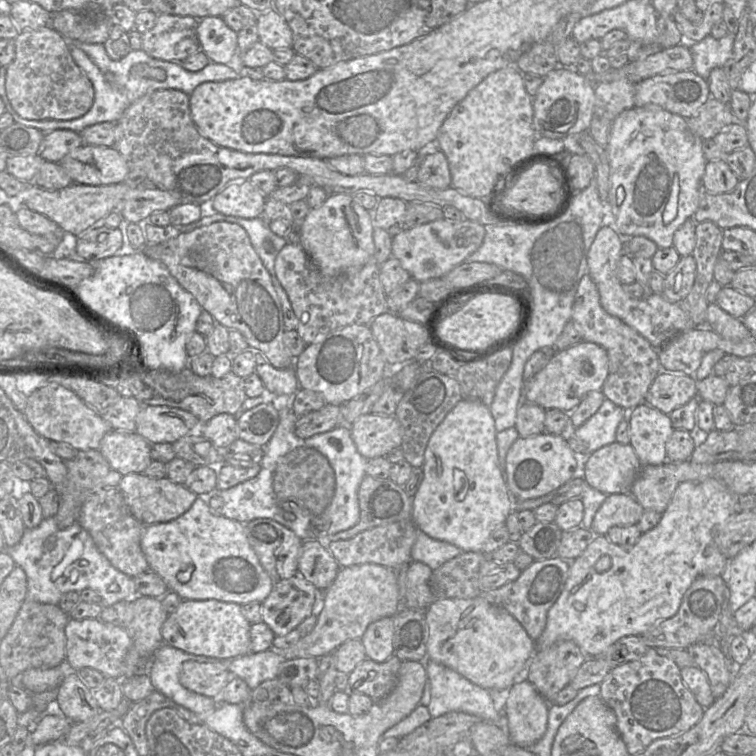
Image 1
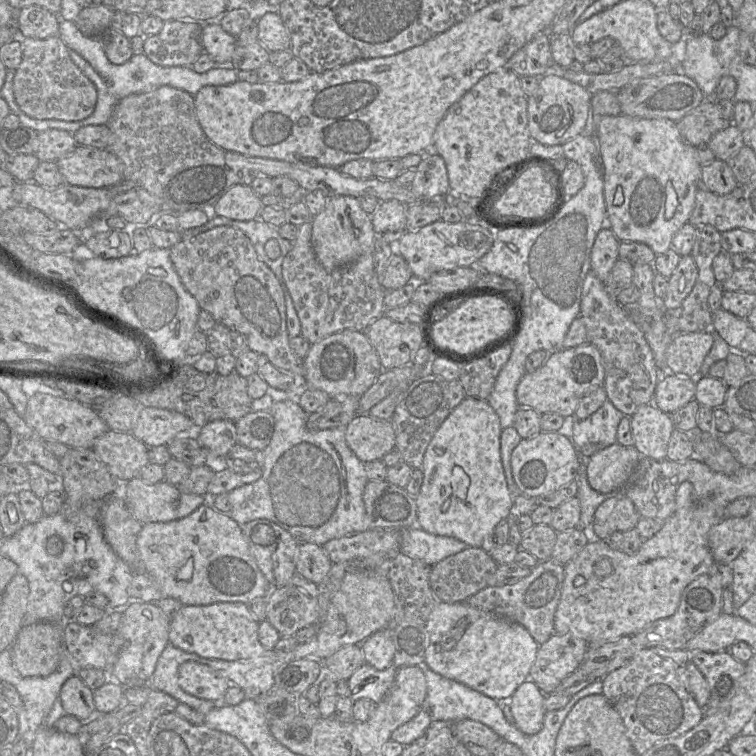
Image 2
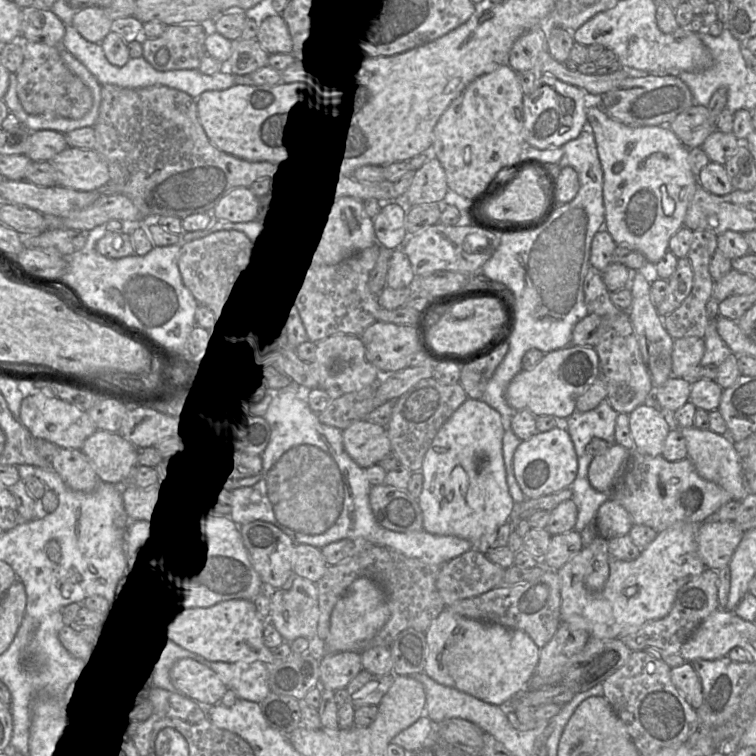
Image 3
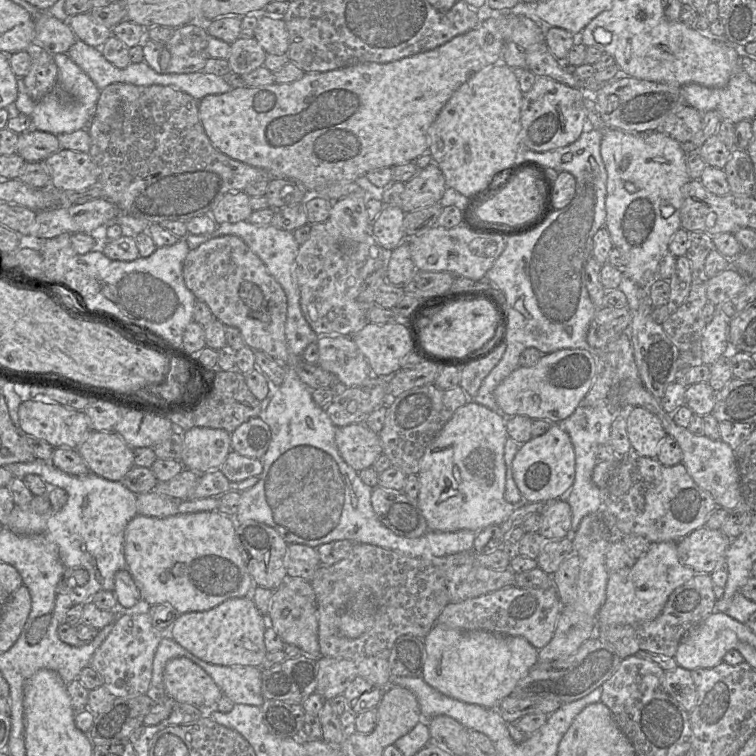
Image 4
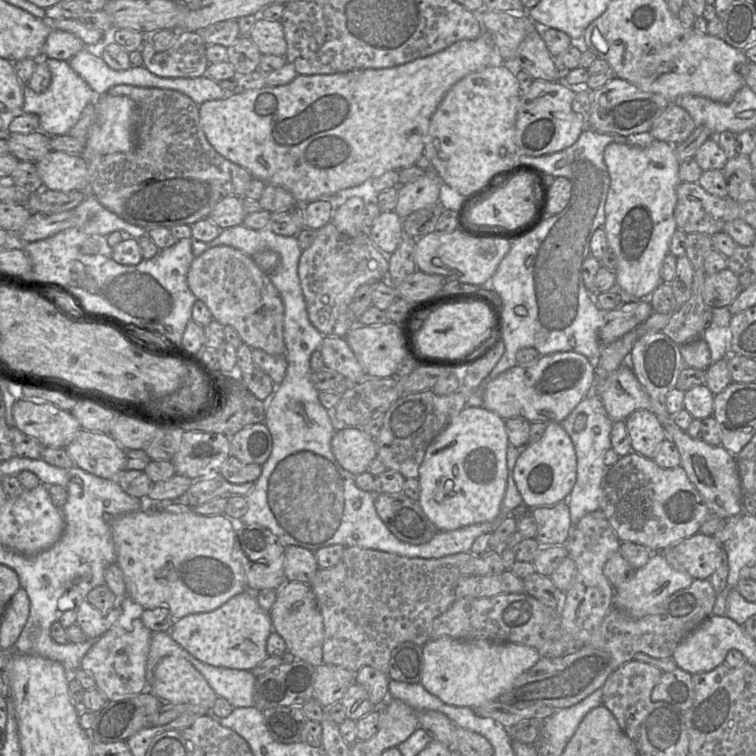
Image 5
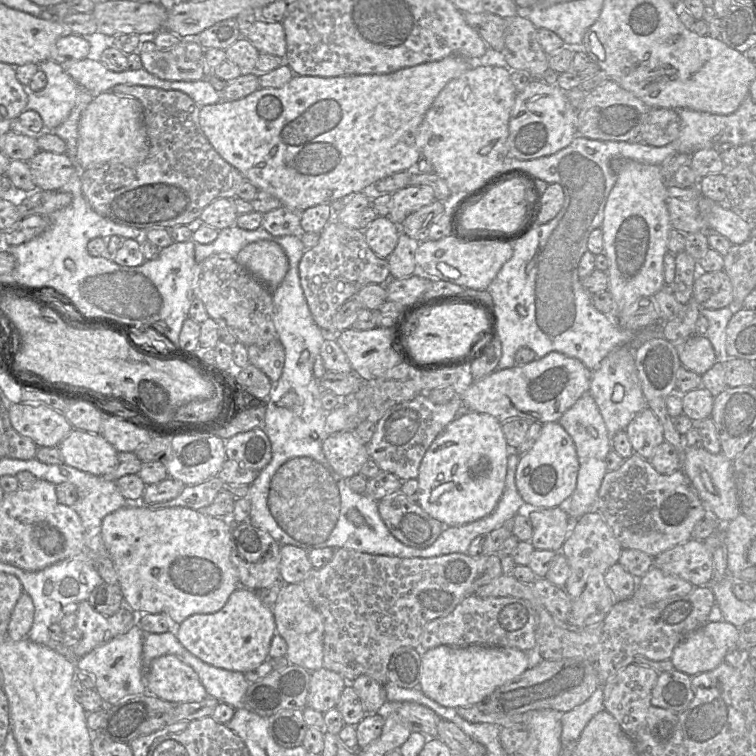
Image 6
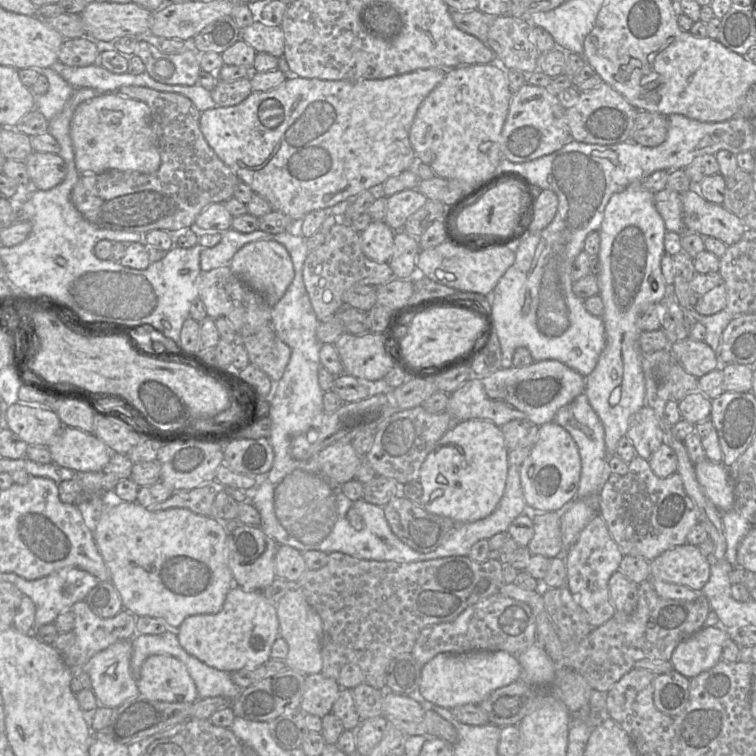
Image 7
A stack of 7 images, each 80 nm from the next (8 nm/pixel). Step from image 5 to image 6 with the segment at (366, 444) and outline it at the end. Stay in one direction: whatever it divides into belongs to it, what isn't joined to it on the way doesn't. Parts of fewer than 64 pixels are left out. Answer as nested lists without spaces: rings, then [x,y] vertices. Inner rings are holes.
[[[353,431],[328,436],[323,442],[323,453],[334,471],[345,479],[359,474],[369,459],[367,446],[357,439]]]

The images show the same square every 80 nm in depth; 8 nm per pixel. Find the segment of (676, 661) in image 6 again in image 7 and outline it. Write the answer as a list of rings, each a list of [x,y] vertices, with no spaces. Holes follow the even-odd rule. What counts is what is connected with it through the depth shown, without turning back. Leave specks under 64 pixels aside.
[[[704,626],[674,649],[670,662],[674,670],[691,679],[709,670],[721,659],[722,649],[730,638],[722,626]]]

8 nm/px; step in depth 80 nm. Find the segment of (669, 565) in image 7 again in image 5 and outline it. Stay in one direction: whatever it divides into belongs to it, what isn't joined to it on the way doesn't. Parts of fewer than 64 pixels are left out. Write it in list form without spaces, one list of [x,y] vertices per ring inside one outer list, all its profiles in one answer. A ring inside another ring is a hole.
[[[697,533],[661,551],[667,562],[677,571],[694,579],[710,579],[720,564],[723,544],[713,535]]]

